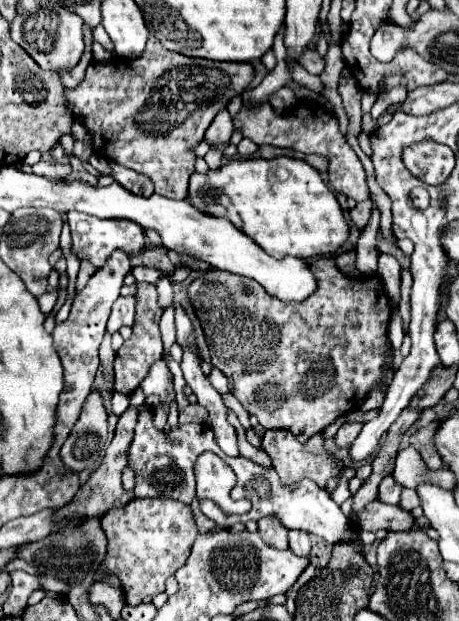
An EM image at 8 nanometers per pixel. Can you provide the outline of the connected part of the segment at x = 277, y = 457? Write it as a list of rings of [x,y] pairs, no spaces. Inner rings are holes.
[[[267,430],[265,436],[263,436],[263,450],[271,456],[273,468],[279,474],[279,480],[283,482],[283,486],[291,484],[291,482],[299,482],[303,478],[309,478],[319,488],[323,488],[327,484],[327,478],[333,478],[343,468],[343,462],[337,462],[335,456],[325,450],[323,434],[315,434],[315,438],[307,440],[307,444],[301,444],[287,430]]]

